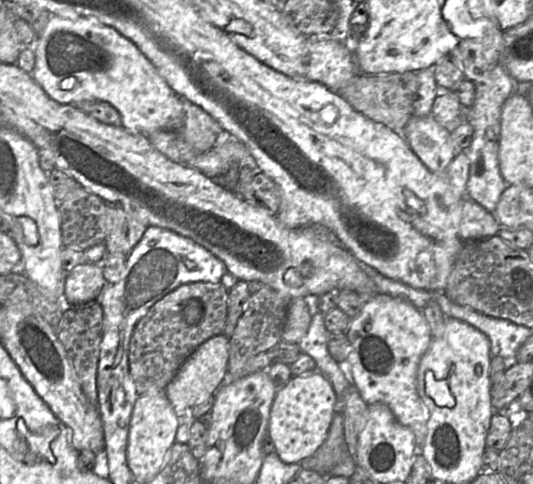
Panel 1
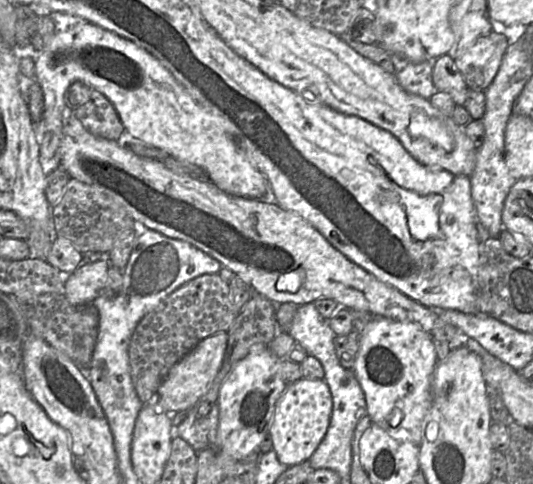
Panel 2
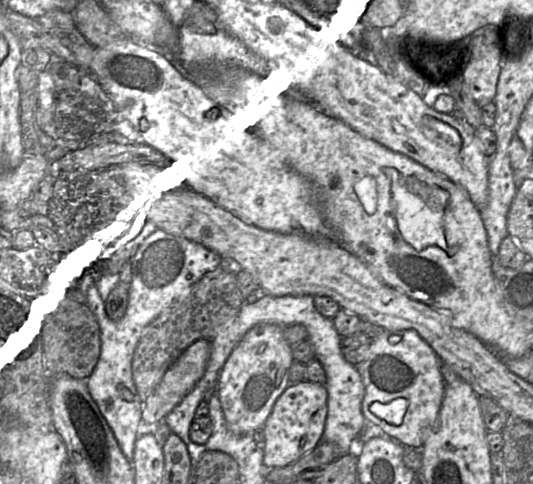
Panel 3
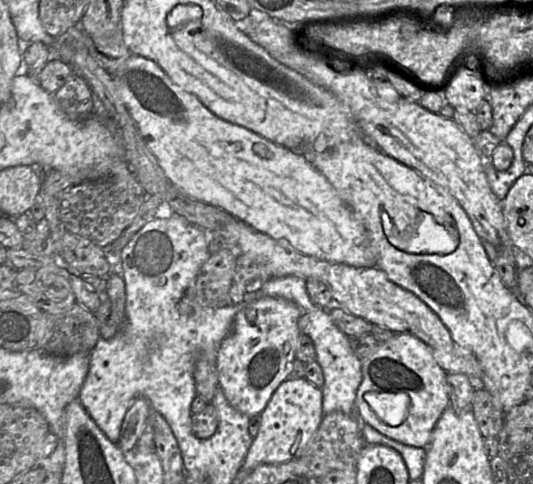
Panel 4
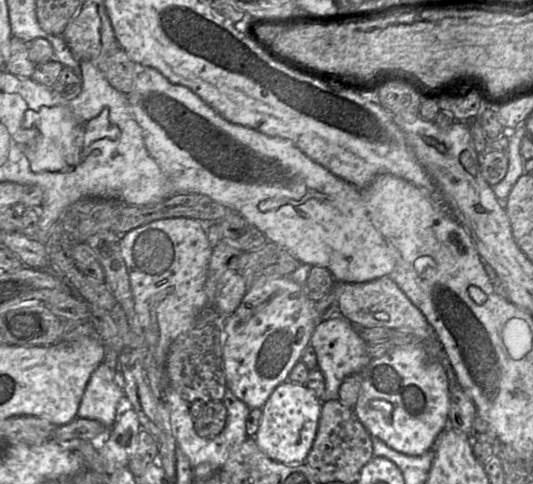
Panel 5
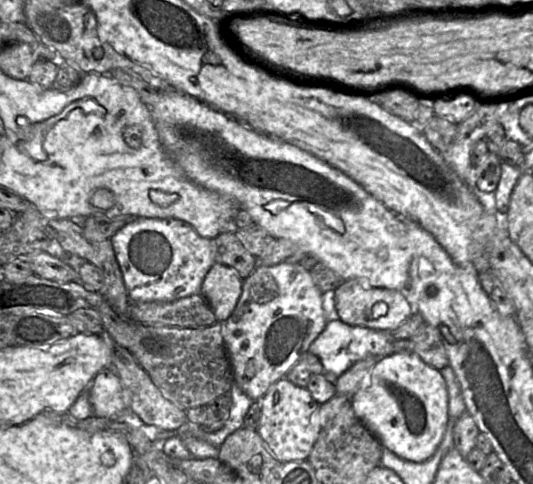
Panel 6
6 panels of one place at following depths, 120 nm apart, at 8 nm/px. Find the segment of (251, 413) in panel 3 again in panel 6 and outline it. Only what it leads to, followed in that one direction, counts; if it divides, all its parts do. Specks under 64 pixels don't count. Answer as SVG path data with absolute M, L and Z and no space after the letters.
M300 263L257 265L243 280L241 296L230 317L223 322L222 335L234 383L251 399L260 400L268 389L279 379L286 377L292 366L308 352L311 343L323 331L328 321L323 303L324 294L314 283L310 271Z

